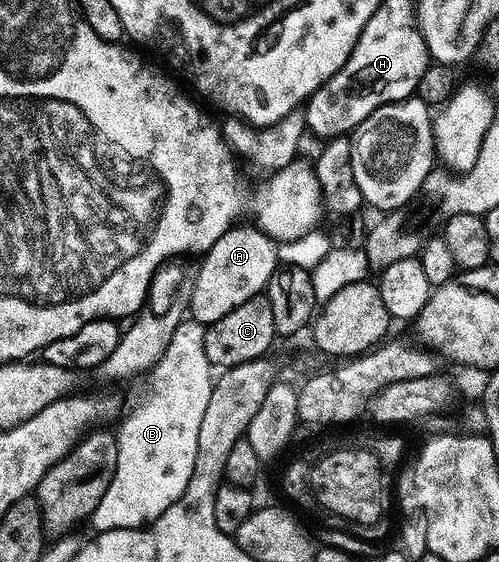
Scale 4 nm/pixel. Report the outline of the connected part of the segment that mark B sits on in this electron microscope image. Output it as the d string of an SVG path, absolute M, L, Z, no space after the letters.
M181 321L164 354L147 371L148 390L144 393L144 401L138 402L129 411L128 418L121 423L116 433L116 470L110 479L110 487L106 487L106 495L102 495L90 518L96 533L145 528L186 491L194 476L194 459L198 455L198 427L202 427L202 415L206 415L206 403L210 403L210 391L214 384L214 366L206 359L204 331L205 326L197 321Z

